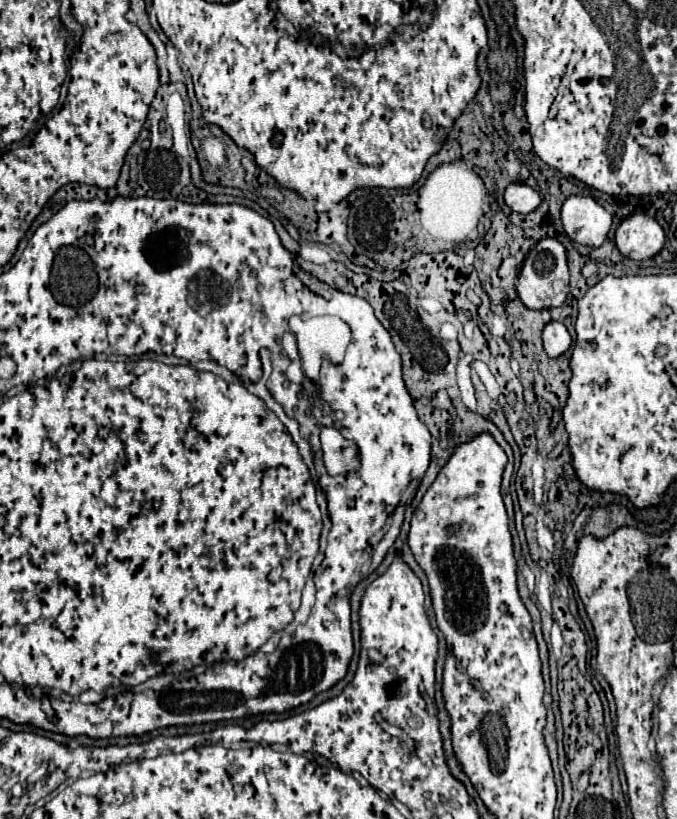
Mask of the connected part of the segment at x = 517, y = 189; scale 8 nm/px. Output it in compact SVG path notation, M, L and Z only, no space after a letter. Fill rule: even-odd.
M511 184L505 190L505 202L513 211L528 214L543 202L543 198L527 184Z

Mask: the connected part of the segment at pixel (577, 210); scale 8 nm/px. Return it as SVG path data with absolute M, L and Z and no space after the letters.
M569 196L561 210L567 236L583 246L599 248L613 224L611 214L589 196Z

